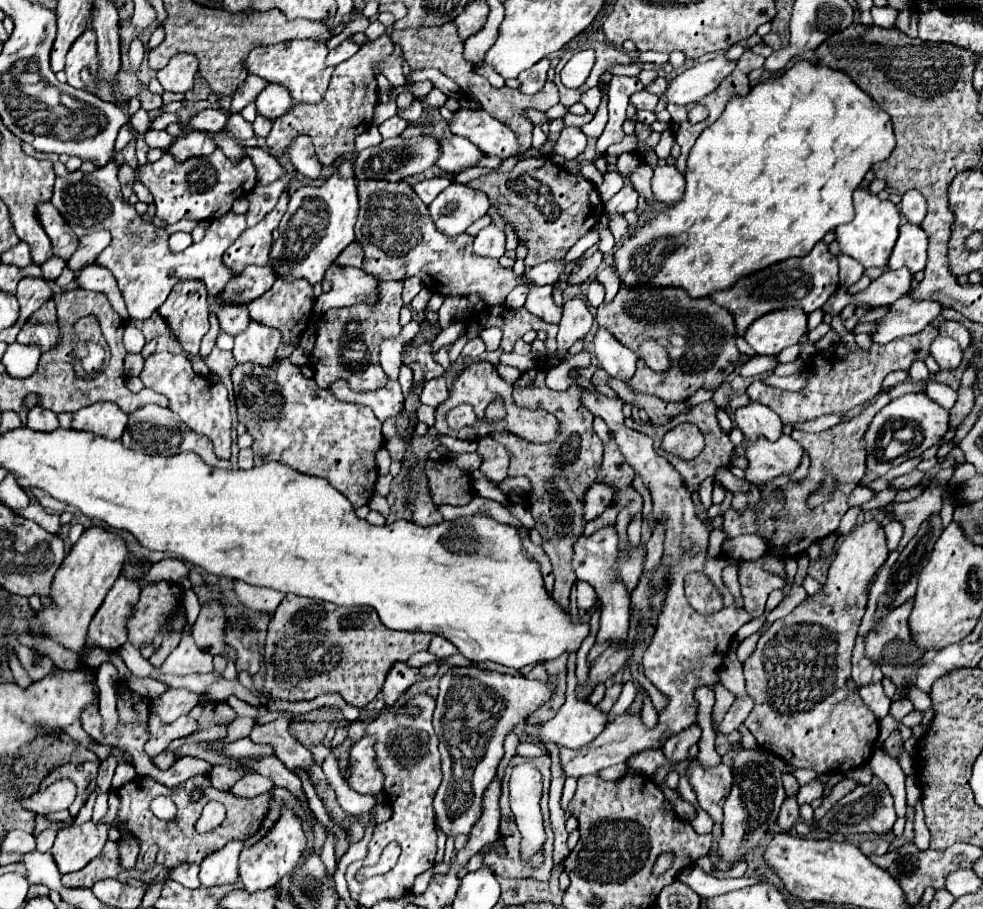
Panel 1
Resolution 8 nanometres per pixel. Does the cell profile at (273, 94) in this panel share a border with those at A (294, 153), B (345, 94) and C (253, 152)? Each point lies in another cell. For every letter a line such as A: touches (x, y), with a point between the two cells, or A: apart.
A: apart
B: touches (283, 113)
C: apart

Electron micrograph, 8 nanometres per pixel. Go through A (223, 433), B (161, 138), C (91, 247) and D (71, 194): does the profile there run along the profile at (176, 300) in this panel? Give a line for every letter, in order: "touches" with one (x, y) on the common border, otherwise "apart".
A: touches (194, 370)
B: apart
C: apart
D: touches (185, 280)

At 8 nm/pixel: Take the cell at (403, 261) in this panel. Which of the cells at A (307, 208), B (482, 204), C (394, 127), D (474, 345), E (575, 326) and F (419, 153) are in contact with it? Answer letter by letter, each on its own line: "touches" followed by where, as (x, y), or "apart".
A: touches (357, 211)
B: touches (439, 229)
C: apart
D: apart
E: touches (561, 315)
F: touches (379, 179)

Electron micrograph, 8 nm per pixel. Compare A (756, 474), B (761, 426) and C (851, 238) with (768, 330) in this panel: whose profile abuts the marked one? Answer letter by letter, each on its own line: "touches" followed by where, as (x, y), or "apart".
A: apart
B: apart
C: apart

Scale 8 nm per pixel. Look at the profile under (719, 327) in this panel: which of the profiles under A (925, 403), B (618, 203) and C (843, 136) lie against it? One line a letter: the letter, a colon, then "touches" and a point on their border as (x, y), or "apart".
A: apart
B: apart
C: touches (664, 286)

